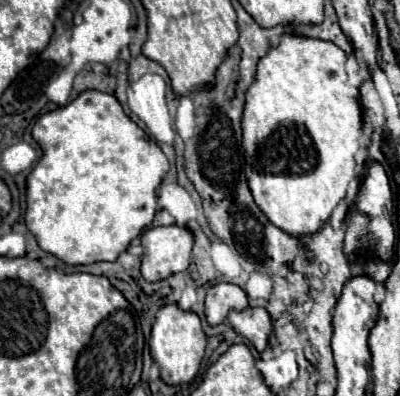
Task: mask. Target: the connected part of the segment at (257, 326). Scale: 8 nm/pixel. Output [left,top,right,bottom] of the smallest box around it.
[229,308,271,352]

